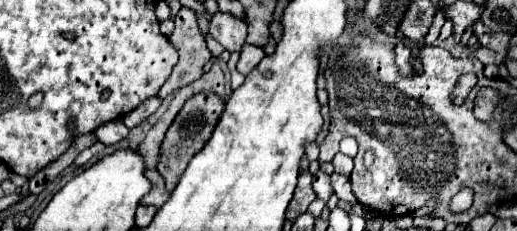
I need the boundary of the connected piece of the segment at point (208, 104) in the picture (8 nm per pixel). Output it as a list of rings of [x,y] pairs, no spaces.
[[[200,93],[200,95],[194,95],[184,107],[182,111],[178,113],[178,117],[174,119],[172,127],[168,129],[166,133],[166,139],[162,143],[162,157],[160,157],[160,163],[158,163],[158,171],[160,175],[164,177],[166,181],[166,189],[168,191],[174,191],[180,175],[184,173],[186,165],[190,163],[190,159],[206,145],[206,141],[210,139],[216,123],[218,123],[218,117],[224,109],[224,101],[214,95],[214,93]]]

